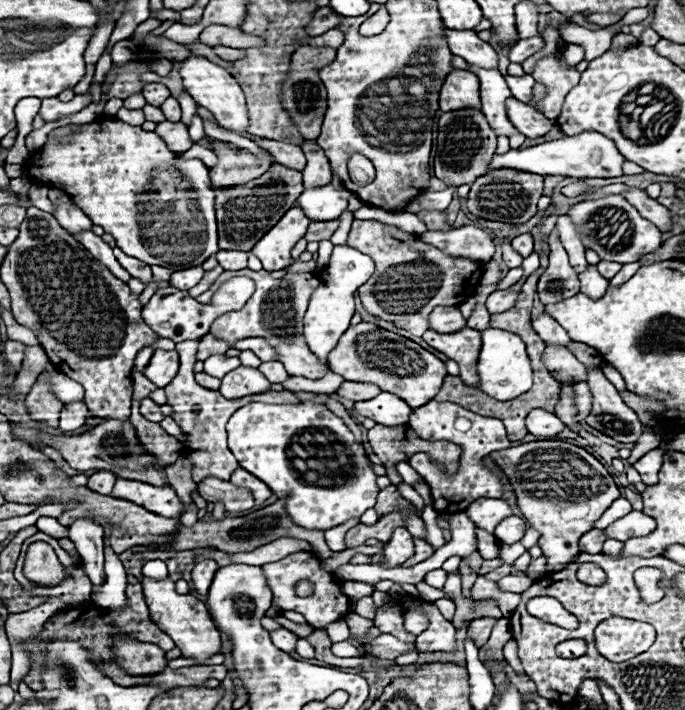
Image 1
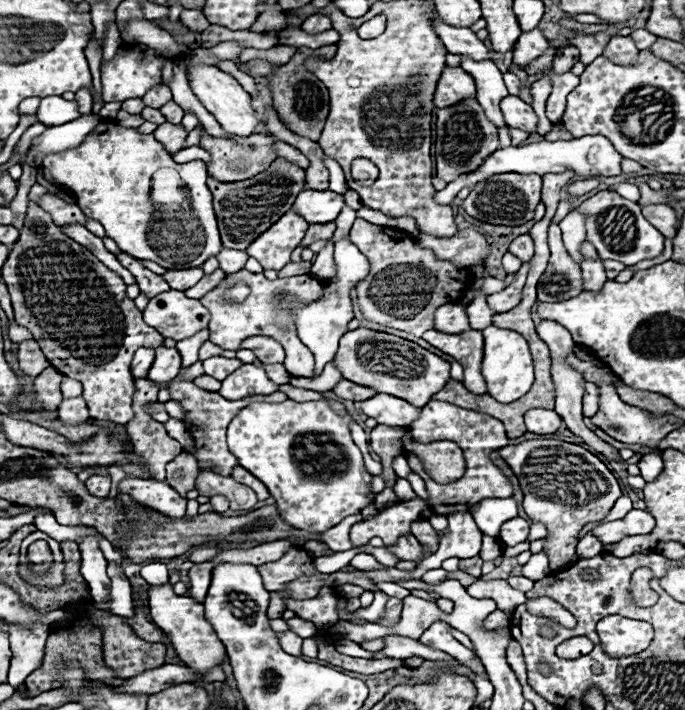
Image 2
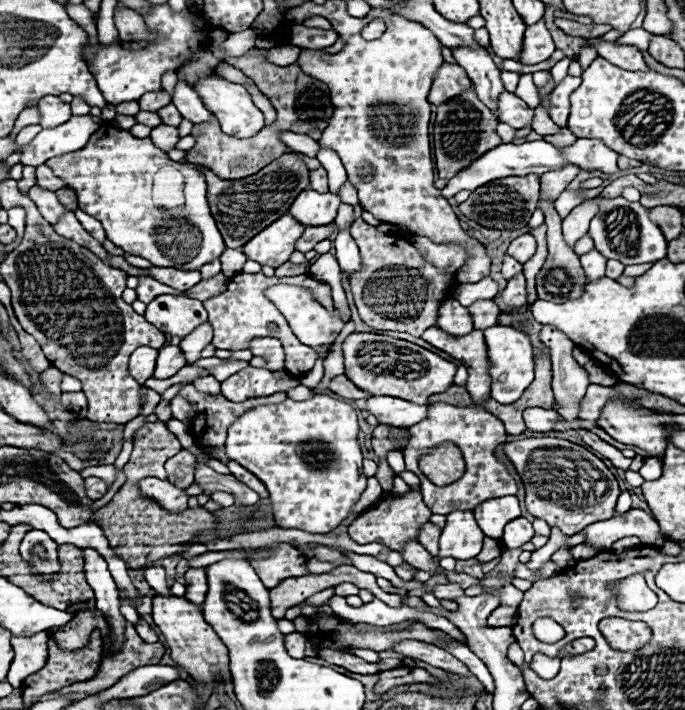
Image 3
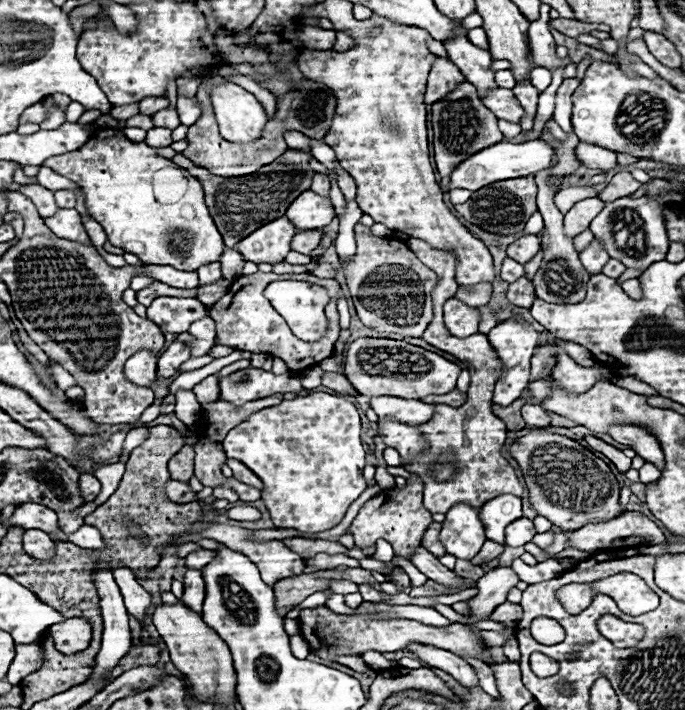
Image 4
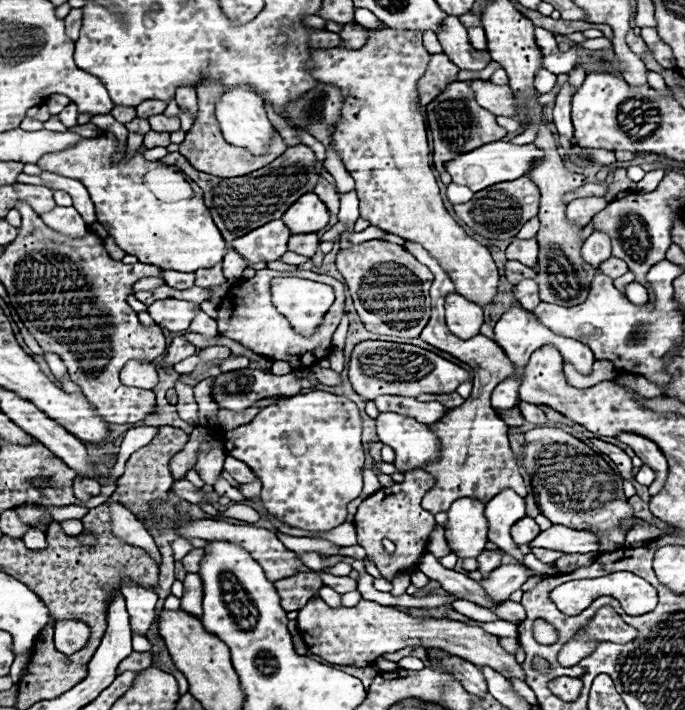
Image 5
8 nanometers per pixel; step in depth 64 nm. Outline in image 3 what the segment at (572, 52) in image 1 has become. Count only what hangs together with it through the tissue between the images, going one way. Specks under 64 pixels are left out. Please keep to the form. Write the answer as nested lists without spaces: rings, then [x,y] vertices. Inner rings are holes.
[[[562,58],[562,60],[558,60],[554,66],[552,66],[552,70],[550,70],[550,74],[552,74],[552,80],[554,80],[554,84],[560,84],[568,74],[566,74],[566,70],[568,70],[568,64],[570,64],[572,60],[570,58]]]

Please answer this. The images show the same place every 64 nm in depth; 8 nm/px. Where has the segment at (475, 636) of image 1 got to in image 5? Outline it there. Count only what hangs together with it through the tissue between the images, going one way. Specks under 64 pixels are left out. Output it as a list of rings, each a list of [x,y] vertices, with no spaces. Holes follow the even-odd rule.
[[[512,600],[502,602],[502,608],[496,608],[494,612],[496,612],[502,620],[508,620],[508,622],[520,622],[520,620],[524,620],[524,616],[526,616],[522,604],[512,602]]]

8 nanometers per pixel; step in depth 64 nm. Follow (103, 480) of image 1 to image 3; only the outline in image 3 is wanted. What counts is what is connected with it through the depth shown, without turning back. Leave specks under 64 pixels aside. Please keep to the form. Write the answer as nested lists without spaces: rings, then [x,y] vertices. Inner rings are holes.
[[[84,478],[84,488],[86,488],[86,496],[91,500],[97,500],[101,498],[107,492],[107,485],[100,478]]]

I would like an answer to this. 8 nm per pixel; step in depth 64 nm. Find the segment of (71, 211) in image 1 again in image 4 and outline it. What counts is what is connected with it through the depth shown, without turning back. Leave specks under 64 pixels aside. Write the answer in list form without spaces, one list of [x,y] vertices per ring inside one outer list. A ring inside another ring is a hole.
[[[14,184],[12,190],[24,194],[26,198],[30,198],[34,202],[34,206],[38,208],[38,212],[40,212],[42,218],[52,216],[56,212],[56,208],[58,208],[56,202],[54,202],[54,192],[52,190],[46,190],[44,186],[38,186],[38,184],[28,184],[28,186]]]

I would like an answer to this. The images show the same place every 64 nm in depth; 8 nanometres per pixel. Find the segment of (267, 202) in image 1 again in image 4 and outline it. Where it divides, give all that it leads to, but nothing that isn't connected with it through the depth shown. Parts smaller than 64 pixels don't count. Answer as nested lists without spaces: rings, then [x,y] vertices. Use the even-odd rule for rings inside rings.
[[[288,150],[284,156],[274,160],[272,164],[260,168],[254,174],[248,176],[238,176],[238,178],[222,178],[206,172],[204,168],[194,166],[190,160],[186,160],[182,154],[176,154],[172,158],[174,164],[186,168],[194,178],[200,180],[206,192],[206,204],[210,208],[210,214],[214,218],[214,224],[218,226],[224,244],[228,248],[234,248],[238,240],[242,240],[242,234],[250,234],[258,230],[262,224],[268,224],[270,220],[282,218],[286,214],[286,208],[306,190],[310,190],[314,170],[310,168],[312,154],[302,152],[302,150]],[[296,154],[296,156],[294,156]]]

